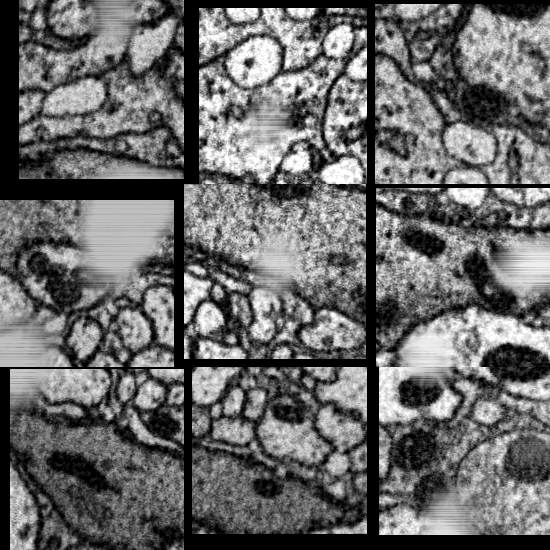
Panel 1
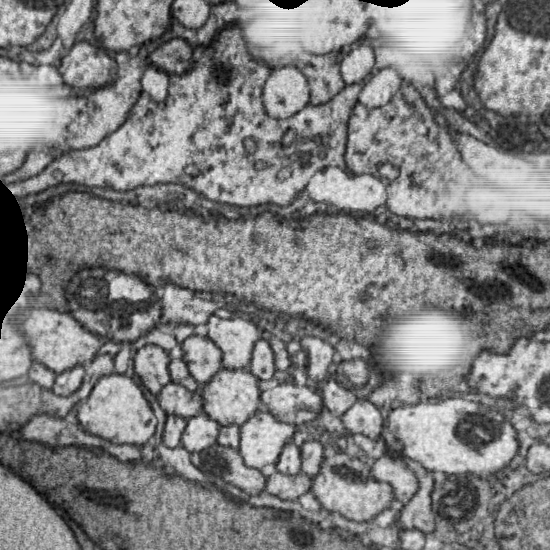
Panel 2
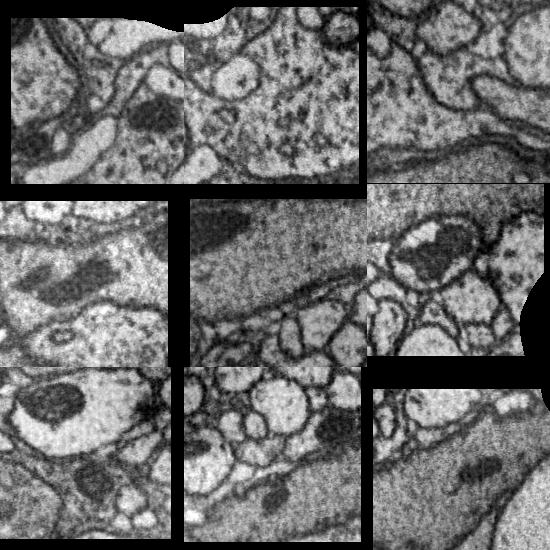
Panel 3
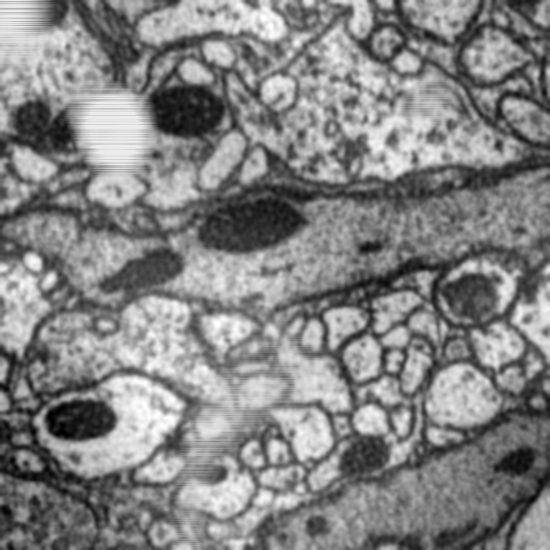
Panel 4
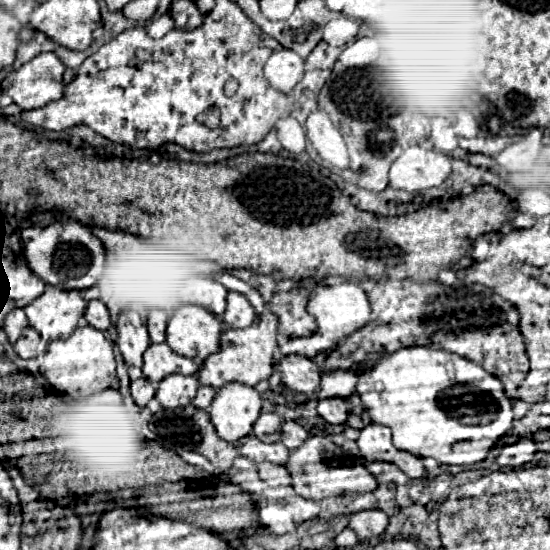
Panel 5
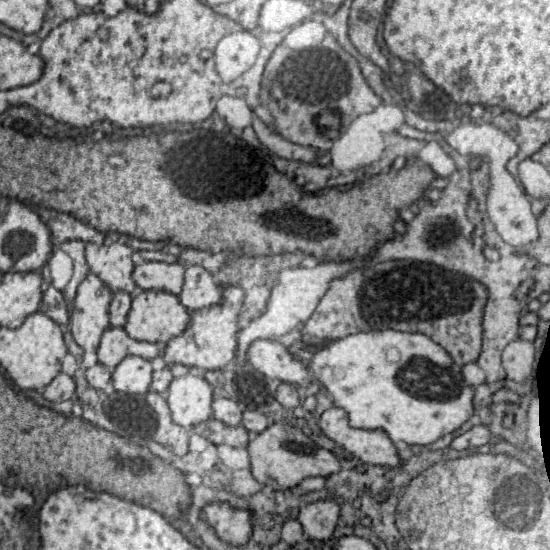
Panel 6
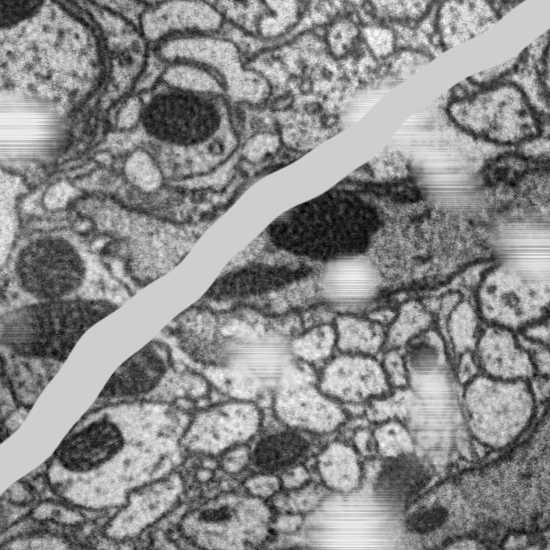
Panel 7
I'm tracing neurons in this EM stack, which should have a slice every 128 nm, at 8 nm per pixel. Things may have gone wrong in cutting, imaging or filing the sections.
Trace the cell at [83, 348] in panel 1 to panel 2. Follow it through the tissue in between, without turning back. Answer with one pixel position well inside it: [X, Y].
[151, 366]

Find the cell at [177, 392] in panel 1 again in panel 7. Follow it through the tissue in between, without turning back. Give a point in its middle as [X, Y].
[366, 444]

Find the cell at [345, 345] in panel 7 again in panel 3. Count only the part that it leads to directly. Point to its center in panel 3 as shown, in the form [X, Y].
[320, 321]

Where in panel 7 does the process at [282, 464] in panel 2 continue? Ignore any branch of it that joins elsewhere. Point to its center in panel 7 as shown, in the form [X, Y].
[294, 478]

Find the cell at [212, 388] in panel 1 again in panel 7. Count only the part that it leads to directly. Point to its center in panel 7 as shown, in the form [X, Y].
[339, 465]

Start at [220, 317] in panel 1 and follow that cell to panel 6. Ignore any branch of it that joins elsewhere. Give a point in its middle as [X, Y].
[199, 291]

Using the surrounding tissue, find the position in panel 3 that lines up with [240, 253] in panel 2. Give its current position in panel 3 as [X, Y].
[313, 242]

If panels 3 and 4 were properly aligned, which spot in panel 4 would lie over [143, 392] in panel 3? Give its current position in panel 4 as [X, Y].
[183, 417]

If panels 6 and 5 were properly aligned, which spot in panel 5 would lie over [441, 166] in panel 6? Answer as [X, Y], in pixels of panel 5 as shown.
[493, 185]

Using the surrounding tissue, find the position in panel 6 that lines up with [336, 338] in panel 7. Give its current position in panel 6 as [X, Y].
[188, 276]

